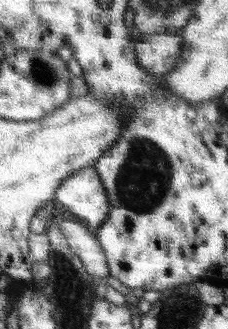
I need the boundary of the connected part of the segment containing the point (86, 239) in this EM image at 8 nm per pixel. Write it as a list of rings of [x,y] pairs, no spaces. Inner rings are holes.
[[[59,218],[57,223],[67,238],[70,248],[79,255],[86,272],[93,278],[102,280],[108,278],[107,258],[95,237],[95,232],[91,233],[86,224],[75,218],[71,221]]]

